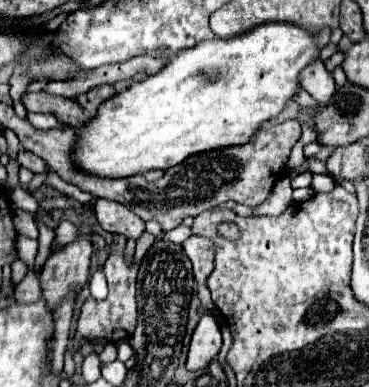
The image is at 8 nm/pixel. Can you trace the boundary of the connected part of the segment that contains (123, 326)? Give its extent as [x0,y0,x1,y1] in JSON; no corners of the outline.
[75,236,137,348]

